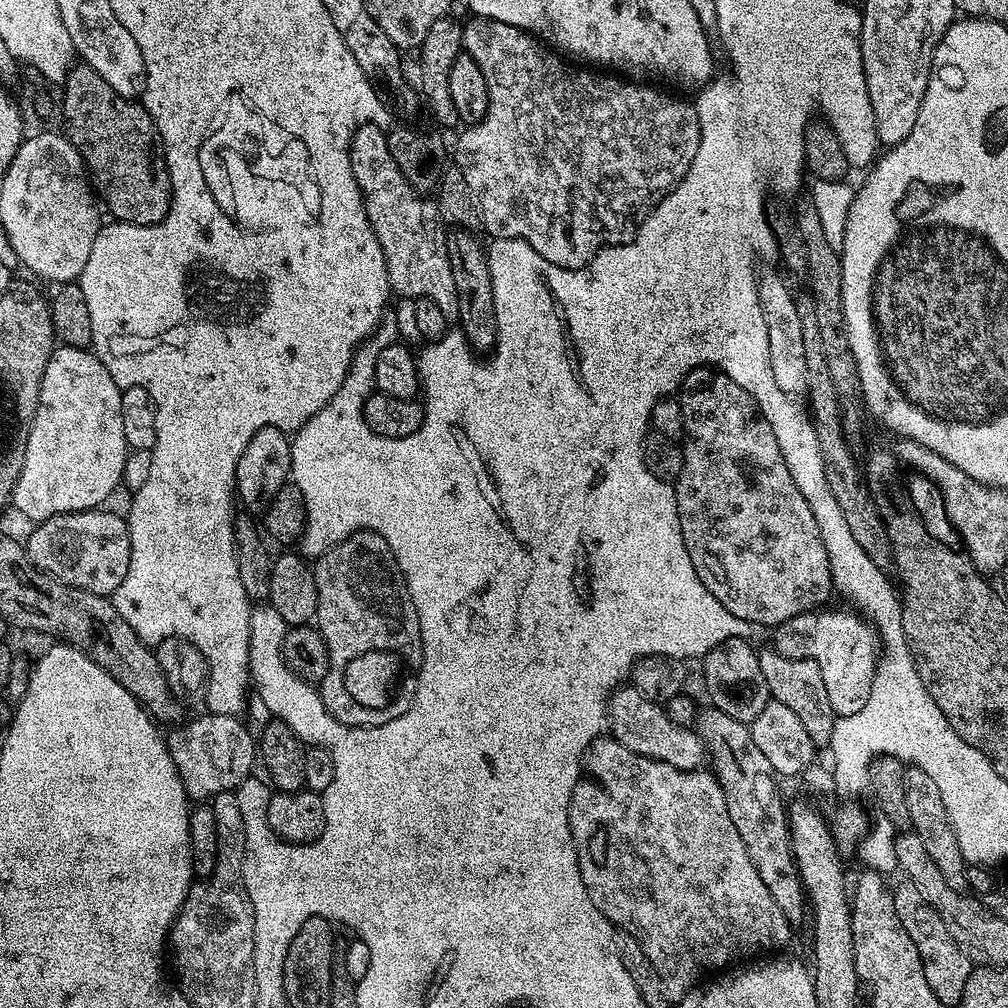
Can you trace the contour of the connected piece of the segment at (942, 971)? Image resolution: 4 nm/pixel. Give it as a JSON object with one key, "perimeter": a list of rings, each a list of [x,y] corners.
{"perimeter":[[[897,891],[895,898],[900,921],[910,934],[914,946],[918,946],[918,954],[922,958],[922,966],[930,990],[934,990],[934,994],[944,1005],[959,1005],[962,994],[966,990],[966,982],[974,967],[973,961],[968,961],[969,953],[967,951],[964,953],[956,945],[957,937],[950,931],[944,919],[937,912],[929,910],[923,903],[918,902],[915,895],[907,896],[906,893]]]}

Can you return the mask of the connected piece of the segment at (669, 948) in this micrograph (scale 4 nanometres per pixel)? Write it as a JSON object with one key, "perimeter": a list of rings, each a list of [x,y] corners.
{"perimeter":[[[601,738],[588,749],[586,767],[583,769],[580,781],[574,786],[572,804],[568,808],[568,825],[576,847],[576,857],[580,863],[582,882],[586,886],[594,906],[598,906],[598,910],[608,919],[609,924],[617,929],[624,928],[620,930],[639,942],[646,958],[650,958],[650,962],[662,982],[665,996],[672,1002],[683,1000],[687,992],[693,991],[701,983],[699,980],[707,972],[720,972],[723,968],[728,967],[731,969],[733,966],[740,966],[751,961],[748,960],[751,956],[760,956],[763,952],[776,952],[779,948],[786,947],[788,939],[791,938],[792,931],[794,931],[790,921],[780,913],[780,908],[774,902],[766,882],[762,882],[754,862],[750,862],[746,842],[732,821],[725,789],[723,787],[720,789],[721,781],[719,779],[716,781],[710,773],[704,771],[678,770],[666,762],[658,762],[634,754],[630,750],[626,750],[626,746],[622,746],[617,740]]]}

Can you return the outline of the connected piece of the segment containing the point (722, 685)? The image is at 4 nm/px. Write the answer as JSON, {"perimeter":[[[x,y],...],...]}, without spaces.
{"perimeter":[[[744,638],[722,642],[703,656],[702,664],[704,664],[704,684],[708,687],[709,698],[712,699],[709,701],[730,718],[750,726],[754,718],[758,718],[758,714],[766,710],[766,706],[770,703],[770,693],[766,674],[762,674],[760,656],[747,644],[748,642]]]}

